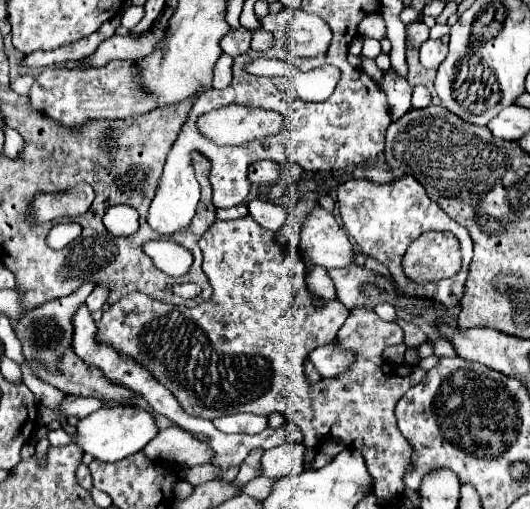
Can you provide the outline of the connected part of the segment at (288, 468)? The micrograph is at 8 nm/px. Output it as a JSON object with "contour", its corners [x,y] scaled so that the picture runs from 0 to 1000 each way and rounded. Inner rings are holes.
{"contour":[[[530,874],[504,882],[492,902],[492,937],[526,941],[534,933],[553,933],[572,925],[572,886],[575,874]]]}

